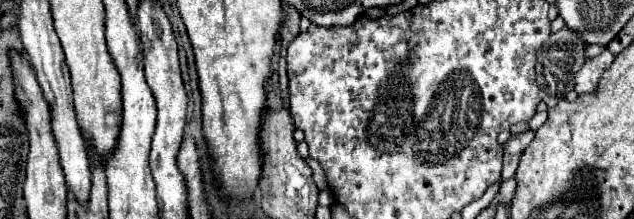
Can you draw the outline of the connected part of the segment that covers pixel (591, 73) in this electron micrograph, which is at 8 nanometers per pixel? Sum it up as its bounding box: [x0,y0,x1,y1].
[575,48,615,94]

